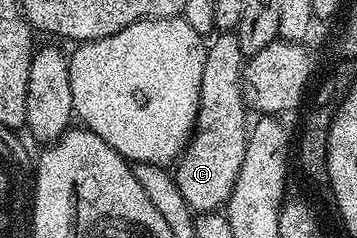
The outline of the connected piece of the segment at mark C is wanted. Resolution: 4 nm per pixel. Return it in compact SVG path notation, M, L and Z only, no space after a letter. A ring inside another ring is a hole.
M221 32L214 42L208 43L203 60L203 84L199 84L199 108L197 122L193 126L193 134L180 158L175 163L175 181L179 192L183 192L183 200L194 212L217 212L229 201L235 180L239 176L239 168L243 164L243 156L247 152L247 140L251 129L250 119L245 119L247 107L241 91L241 72L243 55L236 33Z

